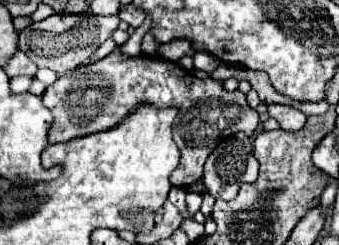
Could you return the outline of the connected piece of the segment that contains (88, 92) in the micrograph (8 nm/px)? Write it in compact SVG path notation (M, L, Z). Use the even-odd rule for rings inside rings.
M111 52L103 60L61 76L45 90L41 100L53 114L53 128L49 130L51 144L113 128L139 102L151 102L157 108L177 106L179 114L173 124L173 140L181 148L181 162L171 174L171 184L181 188L201 178L207 156L225 136L233 136L237 132L251 136L259 126L259 112L249 104L241 104L241 92L227 92L221 82L197 78L177 64L161 58L125 58L119 52Z

